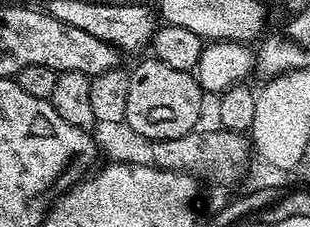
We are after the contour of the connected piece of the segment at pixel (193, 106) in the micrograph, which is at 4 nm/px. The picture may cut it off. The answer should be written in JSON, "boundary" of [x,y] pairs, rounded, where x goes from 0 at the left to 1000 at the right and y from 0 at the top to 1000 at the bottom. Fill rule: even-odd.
{"boundary":[[[471,251],[435,300],[416,317],[413,361],[419,388],[410,405],[406,507],[400,529],[439,586],[484,617],[535,617],[581,608],[635,564],[652,489],[652,436],[658,405],[645,361],[619,322],[565,308],[561,295],[535,291],[516,264],[494,251]]]}

